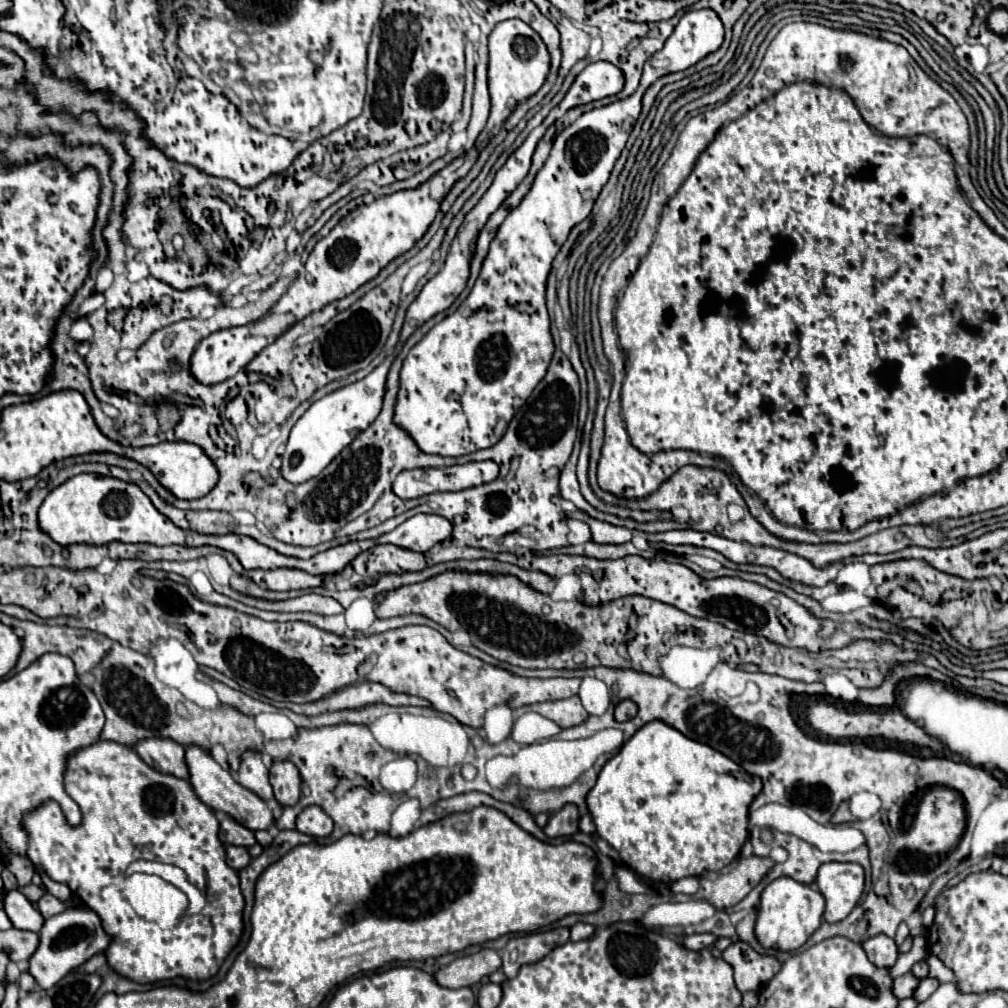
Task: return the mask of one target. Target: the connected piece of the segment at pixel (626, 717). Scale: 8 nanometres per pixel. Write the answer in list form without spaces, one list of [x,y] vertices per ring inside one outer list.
[[[620,701],[616,705],[614,717],[616,721],[630,721],[632,717],[636,717],[636,713],[638,713],[638,705],[634,701]]]

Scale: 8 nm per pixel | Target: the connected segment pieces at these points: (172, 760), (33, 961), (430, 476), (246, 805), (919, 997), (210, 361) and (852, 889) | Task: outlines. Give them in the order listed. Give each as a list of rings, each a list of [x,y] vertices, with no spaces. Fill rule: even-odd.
[[[146,739],[136,745],[136,753],[158,769],[180,779],[188,779],[188,769],[184,769],[184,747],[172,739]]]
[[[66,909],[64,913],[58,913],[56,917],[46,919],[44,927],[40,929],[40,945],[36,953],[30,957],[28,973],[36,979],[36,985],[40,989],[50,989],[74,967],[82,965],[86,959],[90,959],[96,953],[102,953],[110,943],[110,937],[104,933],[100,919],[90,909]]]
[[[472,461],[466,465],[440,467],[440,469],[412,469],[402,471],[392,491],[400,499],[416,499],[436,491],[464,491],[476,485],[492,483],[498,477],[498,465],[494,461]]]
[[[186,747],[186,761],[188,761],[188,767],[190,767],[190,785],[194,787],[194,791],[198,793],[198,797],[208,805],[212,807],[214,811],[222,811],[226,815],[230,815],[234,821],[240,821],[240,825],[252,829],[252,831],[260,831],[260,829],[270,829],[276,819],[274,819],[274,813],[272,809],[256,795],[252,793],[250,789],[238,785],[232,775],[228,771],[224,771],[214,759],[212,755],[208,755],[204,749],[200,747]]]
[[[926,977],[926,979],[918,985],[918,989],[916,989],[916,993],[914,993],[914,999],[916,999],[918,1003],[926,1001],[926,999],[936,991],[936,987],[938,987],[938,981],[936,981],[936,979]]]
[[[232,327],[232,329],[222,329],[216,331],[208,337],[204,337],[198,347],[194,349],[190,357],[190,373],[196,381],[202,385],[216,385],[232,375],[236,375],[244,365],[248,365],[266,345],[270,345],[276,337],[262,337],[262,335],[250,335],[250,327]]]
[[[824,863],[816,885],[826,899],[826,923],[838,923],[850,915],[864,891],[864,869],[858,863]]]

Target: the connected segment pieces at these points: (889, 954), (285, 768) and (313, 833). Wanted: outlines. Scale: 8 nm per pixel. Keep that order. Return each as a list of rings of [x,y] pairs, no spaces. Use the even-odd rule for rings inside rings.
[[[876,935],[868,941],[862,943],[868,959],[876,965],[876,967],[884,967],[890,969],[894,967],[896,959],[898,959],[898,947],[894,943],[894,939],[886,937],[886,935]]]
[[[274,761],[270,767],[270,785],[274,789],[274,797],[282,807],[292,807],[300,799],[302,779],[294,763],[290,761]]]
[[[310,805],[298,815],[296,829],[300,833],[304,833],[304,835],[310,835],[310,837],[316,837],[316,839],[324,839],[324,837],[328,837],[332,833],[334,823],[318,805]]]

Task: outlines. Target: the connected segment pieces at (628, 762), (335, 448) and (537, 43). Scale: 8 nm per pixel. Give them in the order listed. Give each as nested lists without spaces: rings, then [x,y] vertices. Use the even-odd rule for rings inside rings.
[[[652,721],[648,725],[644,725],[642,729],[638,729],[622,747],[620,751],[602,767],[600,775],[598,775],[598,781],[596,785],[590,789],[588,797],[586,797],[586,805],[588,805],[588,811],[594,819],[594,825],[596,825],[596,833],[608,841],[620,855],[620,859],[632,867],[638,875],[646,877],[646,879],[654,879],[658,883],[672,883],[672,881],[678,881],[678,879],[684,879],[684,877],[700,877],[700,873],[706,873],[706,871],[720,871],[722,867],[730,865],[738,855],[740,855],[740,849],[744,847],[744,843],[748,841],[748,809],[752,805],[752,801],[760,795],[762,791],[762,781],[760,777],[756,775],[748,775],[740,765],[736,765],[732,759],[728,759],[726,755],[714,751],[712,747],[708,745],[702,745],[702,743],[696,743],[688,737],[684,737],[680,731],[668,727],[666,723],[662,721]]]
[[[396,351],[388,355],[370,375],[364,379],[346,385],[310,405],[310,409],[296,421],[296,425],[290,431],[290,439],[286,443],[286,451],[282,455],[282,477],[288,483],[304,483],[312,477],[316,477],[326,465],[330,465],[332,459],[338,457],[338,453],[348,447],[358,433],[362,433],[380,413],[382,409],[382,397],[386,389],[386,373],[396,357]]]
[[[508,19],[494,27],[488,39],[488,57],[488,89],[492,95],[490,119],[506,117],[508,113],[512,113],[514,105],[532,97],[542,87],[550,69],[550,55],[546,51],[546,45],[542,43],[540,35],[520,19]],[[500,91],[510,91],[510,99],[504,99],[504,93]]]

